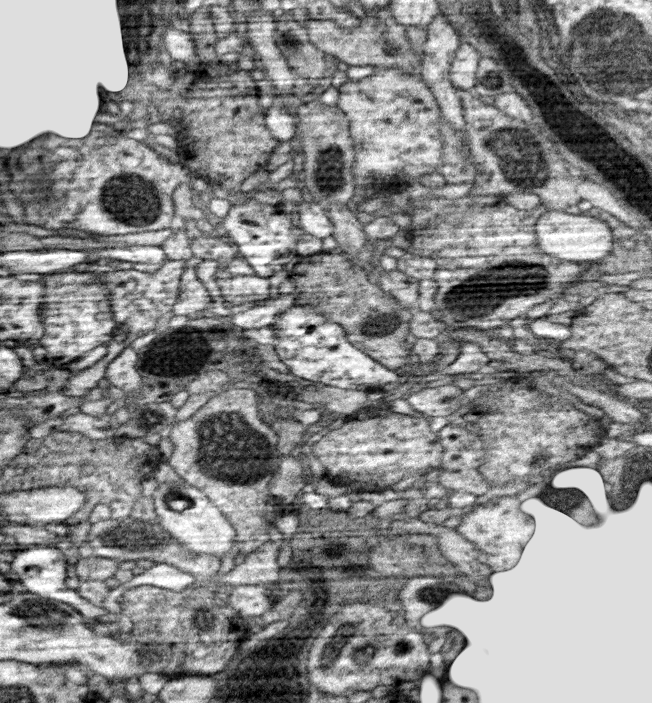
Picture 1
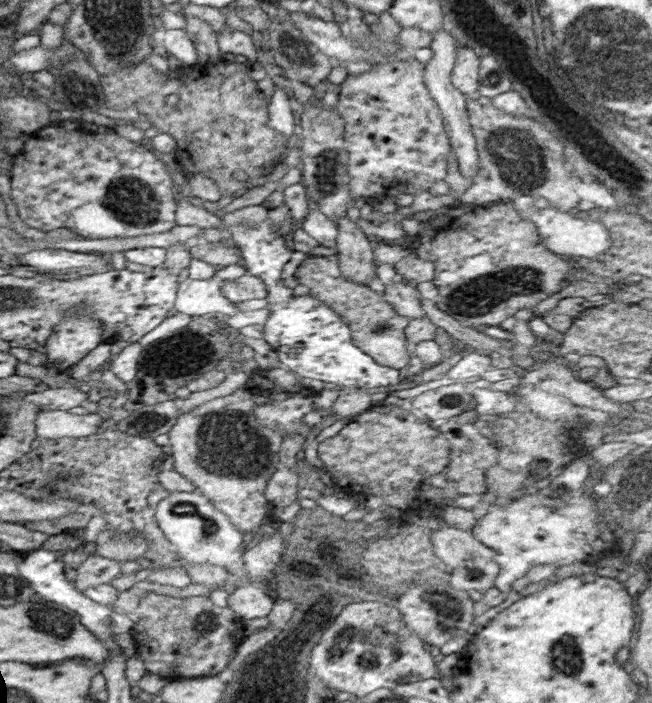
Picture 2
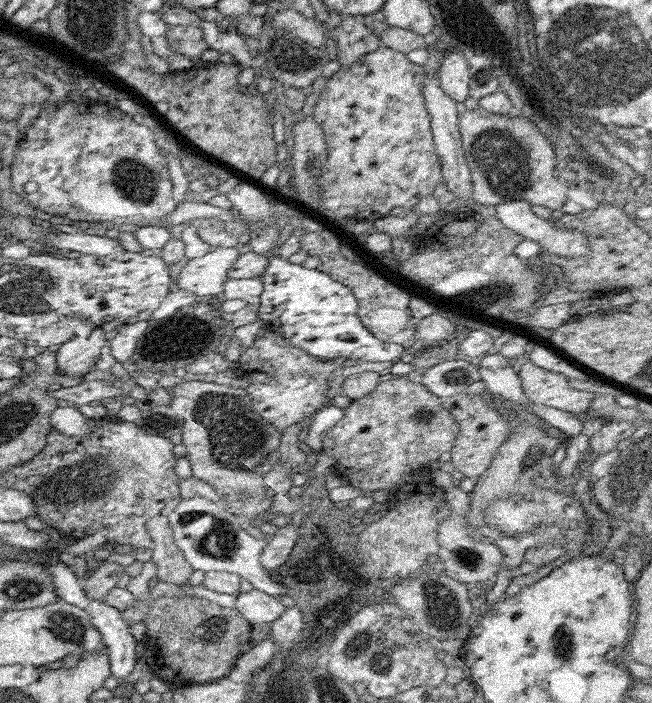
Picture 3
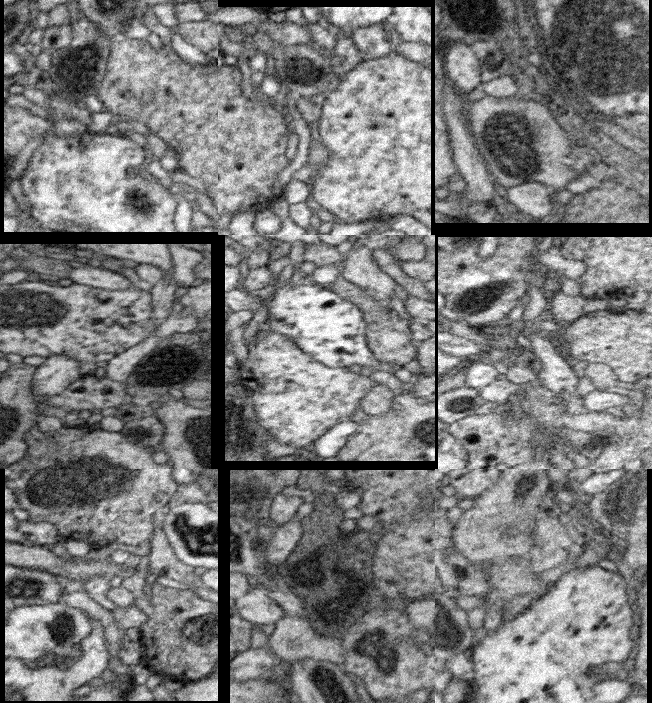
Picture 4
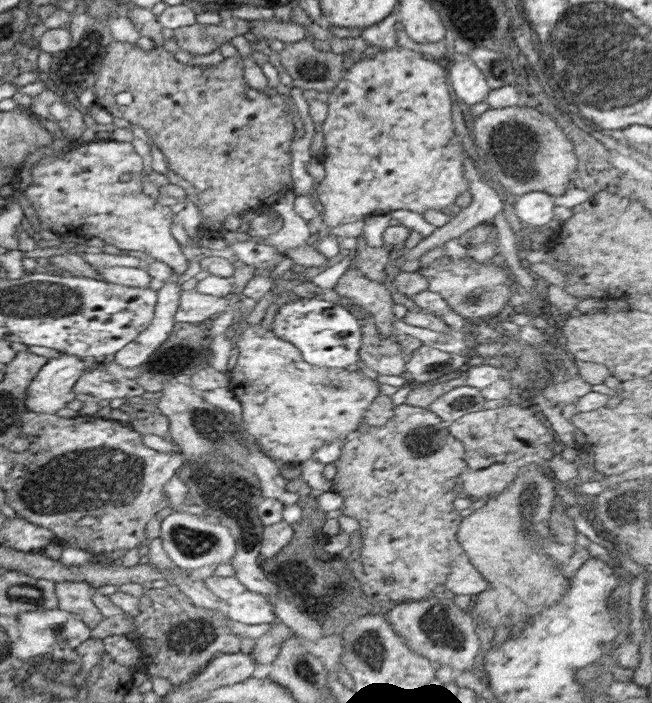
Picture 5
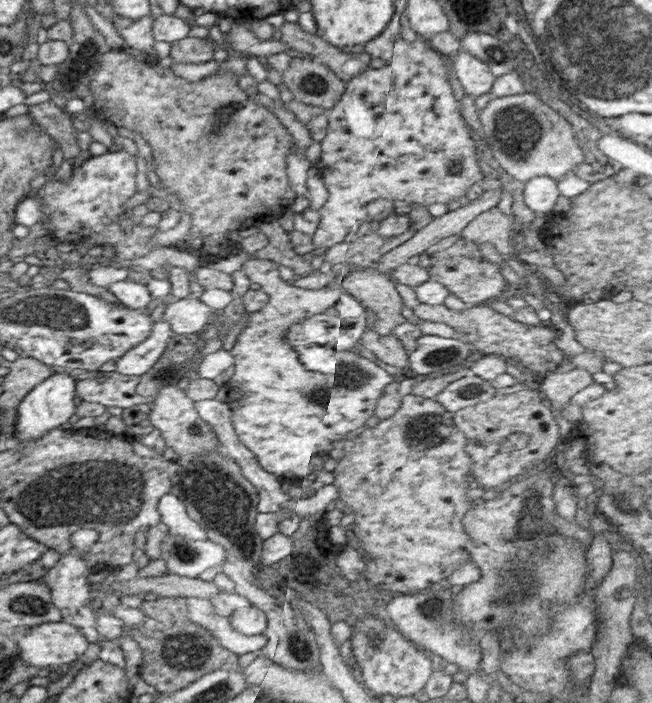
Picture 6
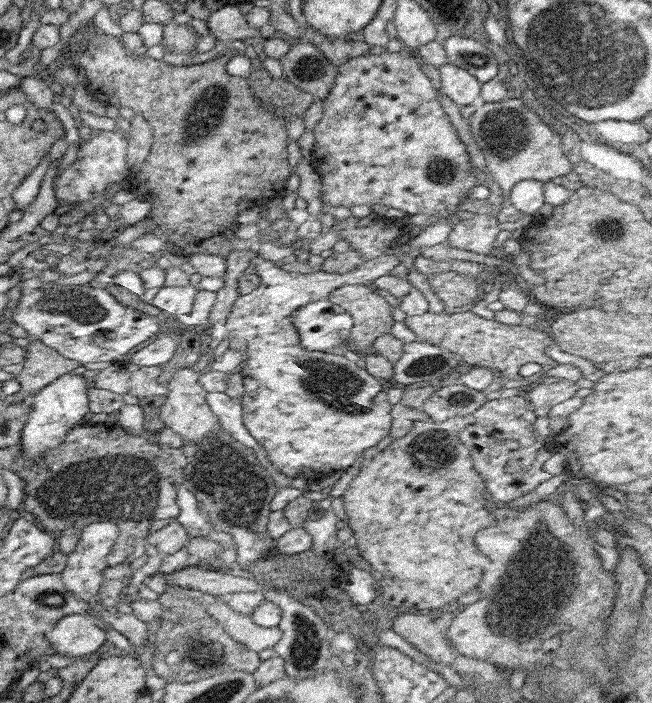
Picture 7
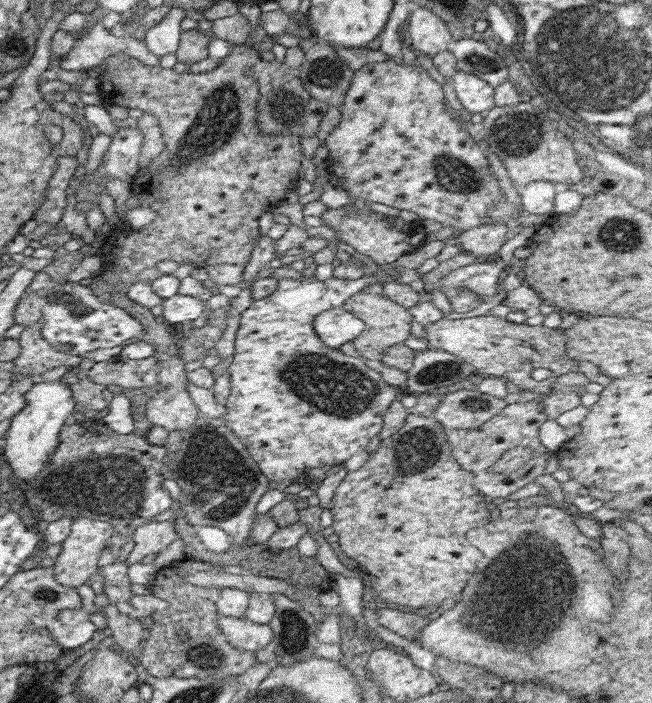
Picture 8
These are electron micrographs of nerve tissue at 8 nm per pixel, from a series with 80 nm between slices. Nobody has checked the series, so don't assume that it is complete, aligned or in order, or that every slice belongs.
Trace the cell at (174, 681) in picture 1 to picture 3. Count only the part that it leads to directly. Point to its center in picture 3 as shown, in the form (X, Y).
(212, 701)

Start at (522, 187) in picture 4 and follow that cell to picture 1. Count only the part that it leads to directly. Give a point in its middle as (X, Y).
(580, 239)

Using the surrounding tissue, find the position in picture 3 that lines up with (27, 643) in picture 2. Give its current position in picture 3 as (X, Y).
(37, 645)

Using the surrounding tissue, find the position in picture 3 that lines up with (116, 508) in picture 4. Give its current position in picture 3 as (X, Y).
(123, 511)

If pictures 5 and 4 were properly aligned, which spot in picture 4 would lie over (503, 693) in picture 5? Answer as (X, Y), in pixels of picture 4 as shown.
(498, 693)

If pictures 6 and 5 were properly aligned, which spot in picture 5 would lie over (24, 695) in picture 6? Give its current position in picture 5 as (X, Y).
(27, 683)

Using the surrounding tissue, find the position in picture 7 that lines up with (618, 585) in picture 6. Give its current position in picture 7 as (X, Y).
(627, 602)

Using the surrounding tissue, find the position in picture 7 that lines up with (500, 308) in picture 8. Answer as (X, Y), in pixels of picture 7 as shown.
(488, 303)

